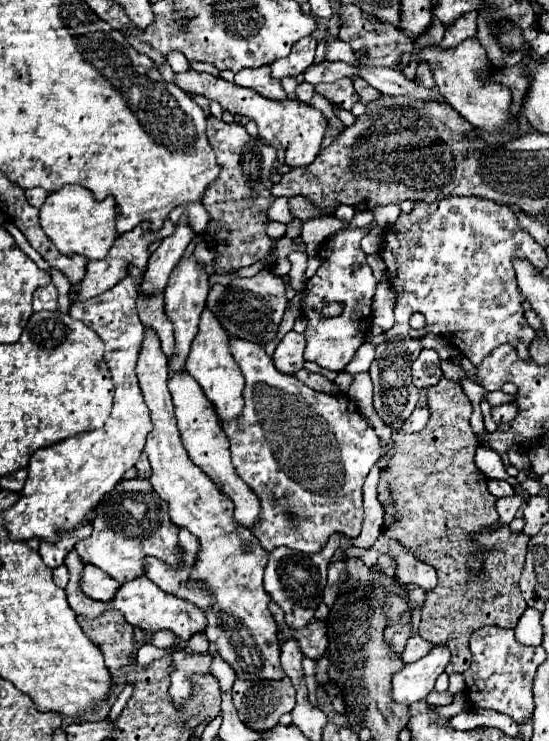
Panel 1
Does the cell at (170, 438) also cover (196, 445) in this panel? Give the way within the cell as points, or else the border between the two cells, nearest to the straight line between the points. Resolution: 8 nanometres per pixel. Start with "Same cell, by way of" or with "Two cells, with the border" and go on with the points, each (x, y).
Two cells, with the border (170, 374), (167, 385), (172, 395), (175, 419), (177, 420), (184, 448), (188, 451), (190, 458), (230, 496), (234, 503), (234, 516)

